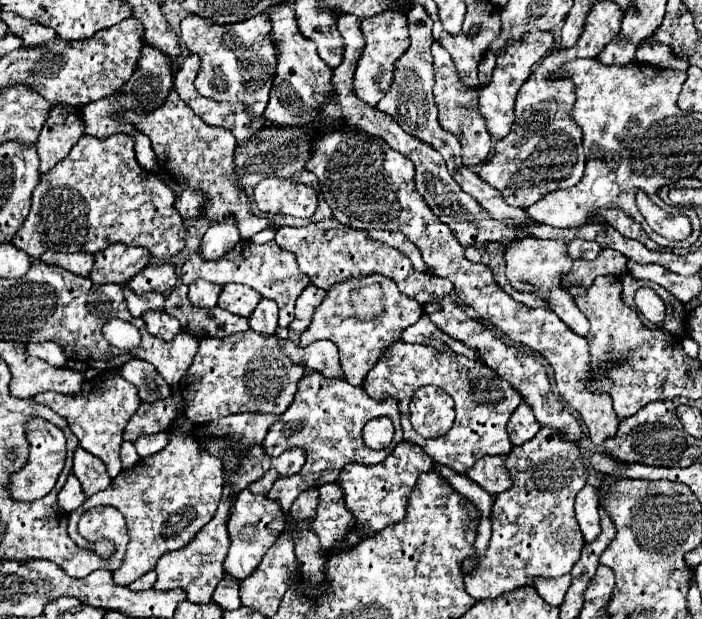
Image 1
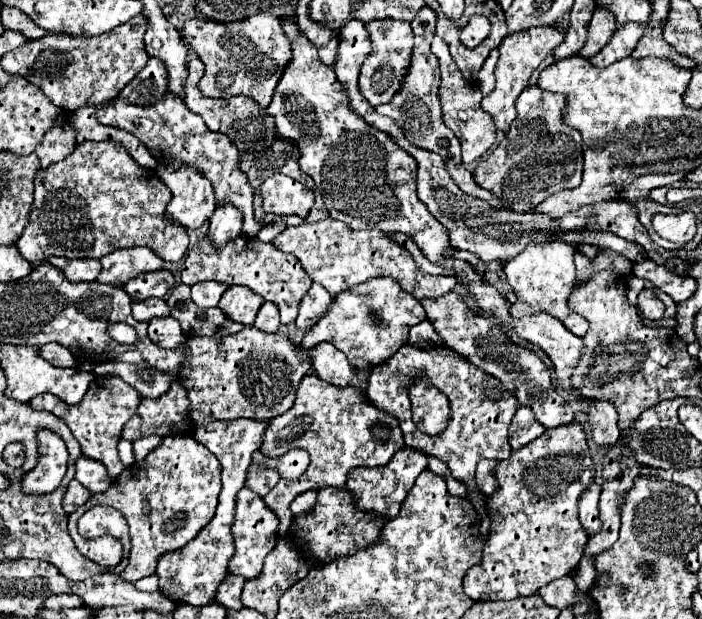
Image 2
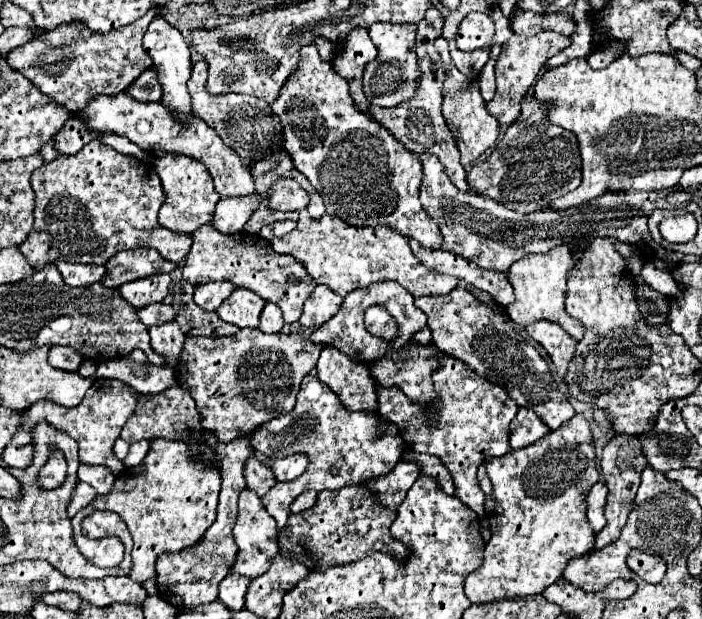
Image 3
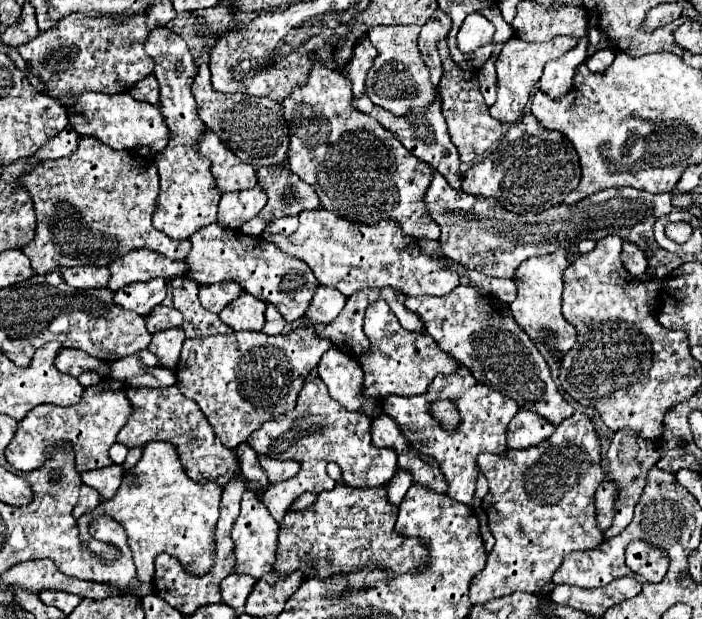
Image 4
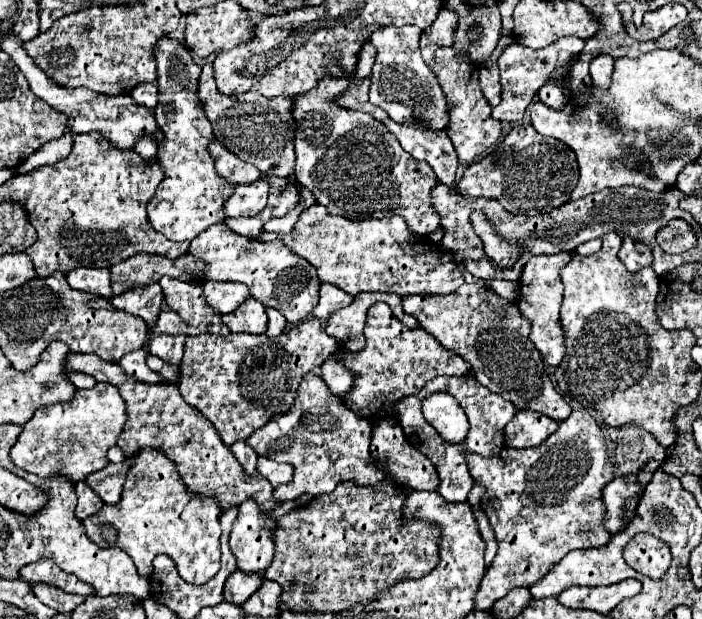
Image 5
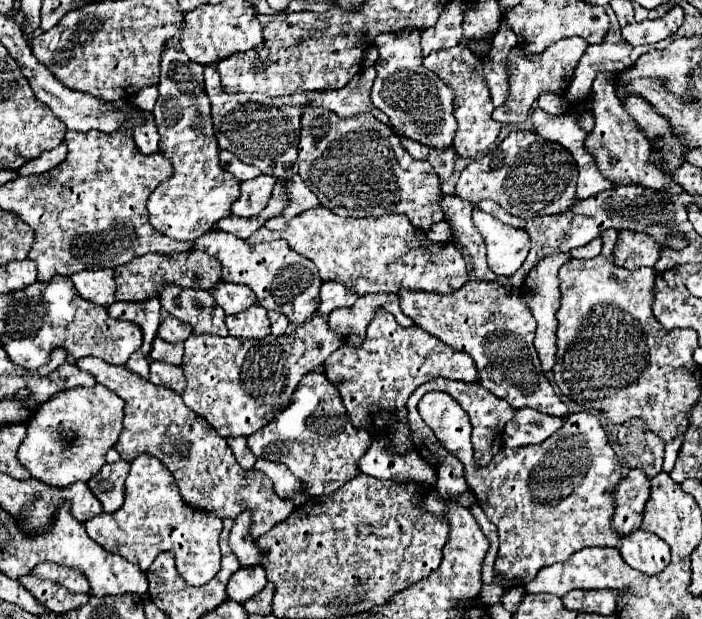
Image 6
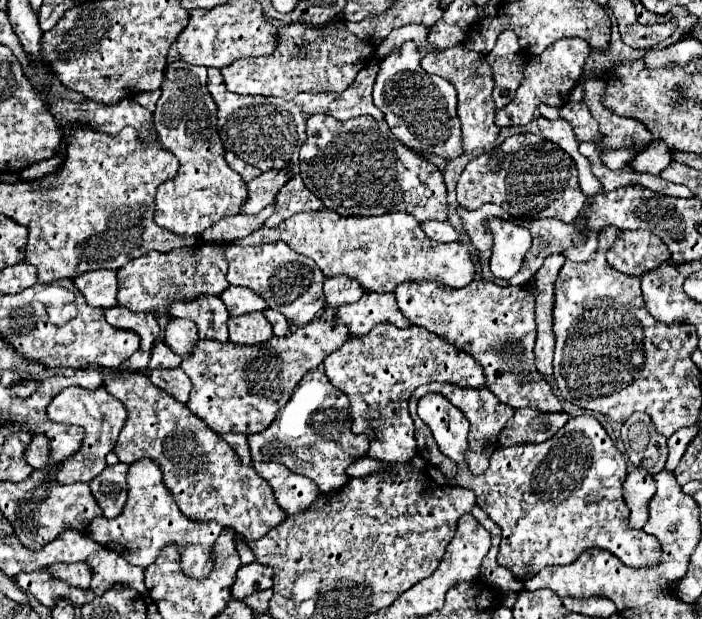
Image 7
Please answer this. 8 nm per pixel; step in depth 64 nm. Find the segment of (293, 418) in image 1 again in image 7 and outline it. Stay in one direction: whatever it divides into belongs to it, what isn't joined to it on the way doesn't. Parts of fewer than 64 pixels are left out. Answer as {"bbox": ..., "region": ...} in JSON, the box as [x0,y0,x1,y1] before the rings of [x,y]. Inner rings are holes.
{"bbox":[248,370,368,494],"region":[[[312,370],[300,380],[290,402],[278,412],[274,422],[266,430],[248,436],[248,446],[252,460],[280,462],[288,470],[310,478],[320,492],[328,494],[350,480],[346,468],[368,452],[368,436],[354,434],[350,426],[348,398],[330,384],[324,370]]]}

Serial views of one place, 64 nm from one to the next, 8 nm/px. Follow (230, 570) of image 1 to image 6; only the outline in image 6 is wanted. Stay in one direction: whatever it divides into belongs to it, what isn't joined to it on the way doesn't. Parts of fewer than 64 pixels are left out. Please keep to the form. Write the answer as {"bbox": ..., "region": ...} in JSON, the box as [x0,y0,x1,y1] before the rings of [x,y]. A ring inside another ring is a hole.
{"bbox":[230,512,264,568],"region":[[[244,512],[244,516],[236,516],[230,532],[230,548],[238,556],[242,568],[260,566],[264,562],[264,552],[260,552],[256,538],[252,538],[252,534],[248,532],[250,526],[252,520],[248,520],[248,512]]]}

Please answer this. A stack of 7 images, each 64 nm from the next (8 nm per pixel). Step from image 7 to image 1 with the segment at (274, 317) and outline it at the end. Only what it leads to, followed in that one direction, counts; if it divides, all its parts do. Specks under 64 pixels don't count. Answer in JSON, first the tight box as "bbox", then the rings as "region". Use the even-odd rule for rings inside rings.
{"bbox":[250,298,278,336],"region":[[[266,298],[260,300],[260,304],[250,316],[250,328],[260,334],[272,336],[276,332],[276,326],[278,326],[278,306]]]}

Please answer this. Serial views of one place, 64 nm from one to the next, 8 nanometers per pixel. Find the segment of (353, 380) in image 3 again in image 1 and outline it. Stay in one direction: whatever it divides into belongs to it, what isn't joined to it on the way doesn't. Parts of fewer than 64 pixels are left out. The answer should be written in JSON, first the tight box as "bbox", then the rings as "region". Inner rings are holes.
{"bbox":[280,338,344,378],"region":[[[280,338],[280,350],[294,364],[304,364],[304,368],[316,370],[328,378],[344,378],[340,360],[338,360],[338,348],[328,340],[320,340],[306,348],[298,348],[292,340]]]}

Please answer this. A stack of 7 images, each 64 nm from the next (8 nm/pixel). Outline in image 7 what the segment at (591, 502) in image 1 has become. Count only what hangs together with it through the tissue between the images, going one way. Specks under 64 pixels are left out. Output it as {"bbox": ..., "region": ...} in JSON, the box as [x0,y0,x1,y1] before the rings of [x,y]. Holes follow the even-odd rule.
{"bbox":[624,468,654,528],"region":[[[634,468],[624,480],[624,502],[628,504],[628,526],[642,528],[648,520],[648,502],[654,496],[654,480],[644,468]]]}

